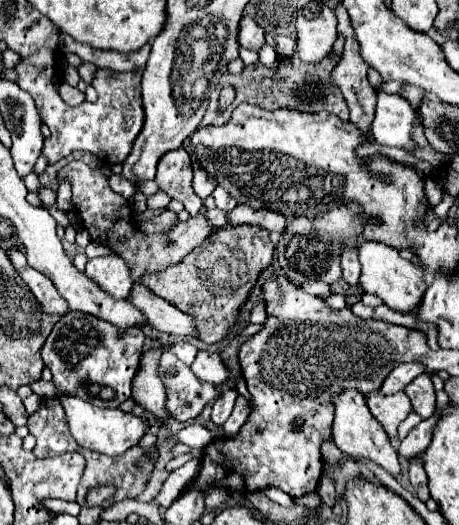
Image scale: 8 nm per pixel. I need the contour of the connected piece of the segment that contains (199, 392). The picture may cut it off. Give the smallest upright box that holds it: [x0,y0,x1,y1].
[160,352,216,422]

